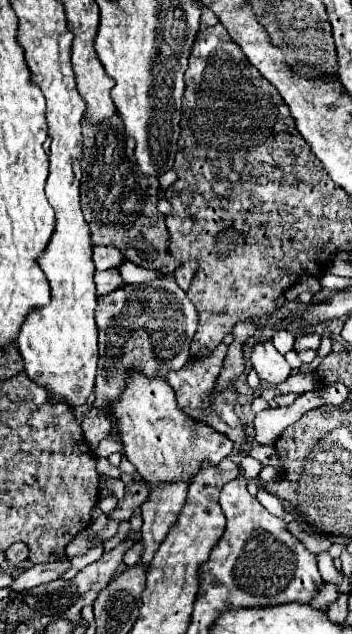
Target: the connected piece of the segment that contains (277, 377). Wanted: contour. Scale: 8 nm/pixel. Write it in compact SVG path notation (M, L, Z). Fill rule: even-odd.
M270 340L254 346L252 368L258 372L260 380L268 382L268 384L280 384L292 372L292 366L286 362L286 358L282 354L276 352L276 348L272 346Z

